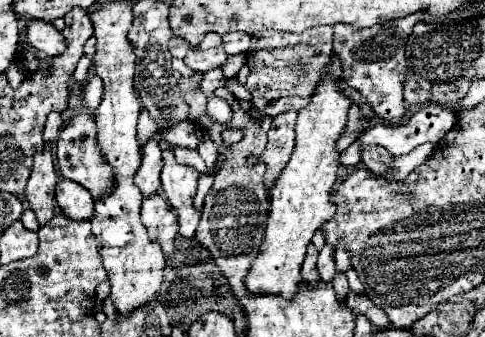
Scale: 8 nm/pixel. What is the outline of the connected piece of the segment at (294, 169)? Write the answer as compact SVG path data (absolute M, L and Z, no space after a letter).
M332 52L332 58L328 66L322 70L320 82L316 84L316 90L308 106L304 106L304 110L298 110L296 146L288 166L280 172L280 178L276 178L270 190L272 206L268 214L264 242L260 246L260 256L252 262L246 278L246 288L254 294L268 292L292 298L296 294L298 284L302 282L300 268L312 234L336 212L336 204L330 202L332 186L338 178L340 168L340 152L336 150L336 138L340 138L340 134L344 132L346 116L352 106L352 100L340 88L340 76L340 58L336 58L336 54Z

